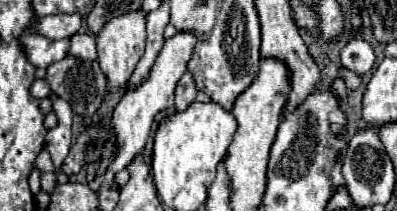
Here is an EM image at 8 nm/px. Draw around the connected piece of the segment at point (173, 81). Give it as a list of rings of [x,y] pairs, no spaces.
[[[178,31],[174,37],[166,39],[162,51],[156,57],[156,63],[150,69],[148,79],[142,81],[138,87],[128,89],[124,93],[124,97],[116,105],[114,117],[112,117],[112,123],[114,123],[114,131],[116,131],[120,149],[118,149],[116,159],[112,161],[112,165],[108,167],[108,171],[102,177],[114,177],[116,171],[124,169],[144,149],[146,139],[148,139],[150,129],[152,129],[152,123],[154,123],[154,117],[160,111],[164,111],[166,107],[172,107],[174,105],[176,85],[182,79],[182,75],[188,71],[188,61],[190,61],[190,57],[194,53],[196,41],[198,41],[198,37],[194,33],[190,33],[190,31]]]

